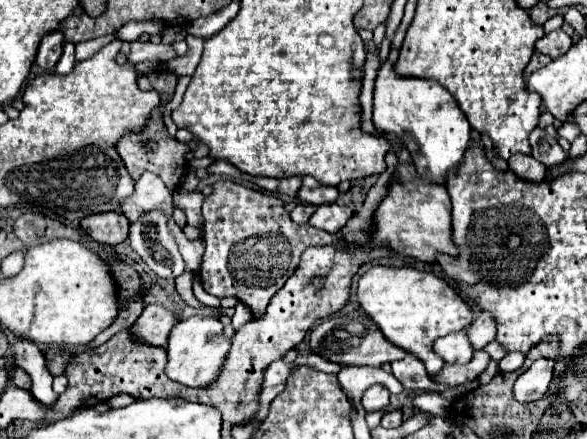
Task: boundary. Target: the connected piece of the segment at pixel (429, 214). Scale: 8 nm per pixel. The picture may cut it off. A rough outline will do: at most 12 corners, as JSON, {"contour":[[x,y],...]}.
{"contour":[[413,164],[375,210],[375,240],[427,264],[457,256],[447,188]]}

